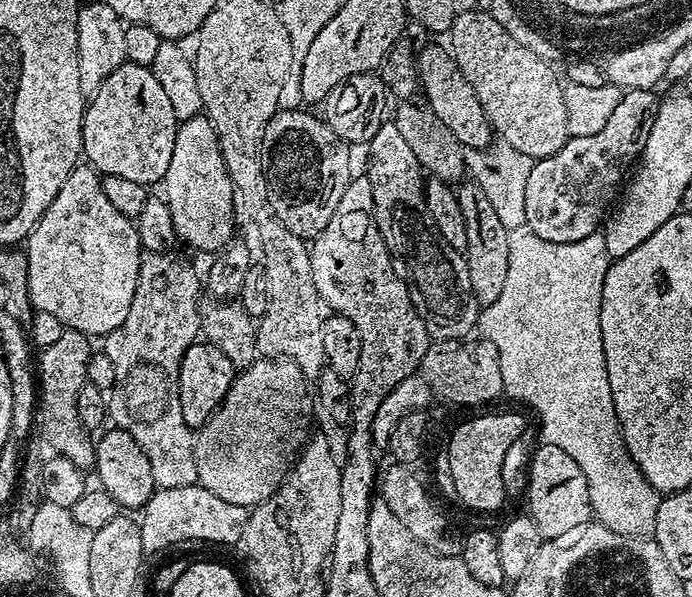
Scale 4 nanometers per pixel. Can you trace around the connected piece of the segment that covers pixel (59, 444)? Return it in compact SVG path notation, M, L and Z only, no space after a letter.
M65 330L58 342L39 349L35 357L36 383L38 395L36 398L35 431L52 440L53 453L74 462L81 470L92 470L96 466L96 445L89 429L85 428L78 414L78 390L86 383L88 375L88 357L90 355L89 337L80 332Z

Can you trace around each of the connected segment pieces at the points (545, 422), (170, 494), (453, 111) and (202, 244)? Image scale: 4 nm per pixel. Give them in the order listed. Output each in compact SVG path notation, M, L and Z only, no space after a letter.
M527 226L516 228L509 231L510 238L510 270L506 270L506 287L502 294L498 294L498 302L487 305L479 313L478 328L483 339L489 344L493 344L502 366L502 376L504 382L504 391L510 397L521 400L524 404L529 404L534 411L540 415L540 432L543 443L550 446L558 446L558 450L566 450L574 462L578 462L578 470L586 474L586 486L590 490L590 502L592 503L593 517L599 523L604 524L614 534L623 536L634 536L637 538L648 538L656 531L656 511L660 505L661 497L655 488L651 488L646 482L646 478L640 472L640 467L632 461L632 456L628 452L628 447L624 444L624 435L620 433L620 423L614 410L614 398L610 394L610 382L608 381L608 371L606 370L606 354L602 350L602 326L600 325L600 307L602 306L602 286L606 282L606 274L610 257L606 246L604 245L603 235L587 236L582 238L582 242L546 242L546 238L538 238Z
M200 483L177 488L157 488L150 502L142 510L138 523L142 530L142 546L145 553L160 552L171 544L188 544L197 540L200 544L232 544L239 541L245 513L236 504L226 502L226 498L218 498Z
M424 48L418 52L418 75L419 87L422 89L422 96L428 99L427 107L454 134L454 138L465 149L486 148L493 143L494 133L492 124L486 118L470 82L458 70L455 60L447 51L440 48Z
M192 116L177 127L170 164L166 166L162 181L162 195L170 206L177 241L184 243L185 240L190 247L211 254L219 253L229 245L234 236L234 189L224 165L216 131L207 116Z

